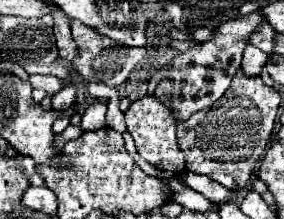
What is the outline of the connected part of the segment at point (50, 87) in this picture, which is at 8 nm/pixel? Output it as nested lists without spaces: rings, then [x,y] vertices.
[[[31,75],[31,83],[33,83],[33,87],[41,87],[41,89],[45,89],[49,93],[57,93],[59,89],[65,87],[65,81],[55,79],[51,75]]]

